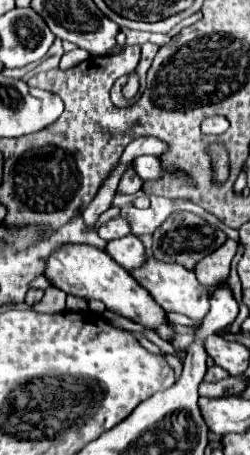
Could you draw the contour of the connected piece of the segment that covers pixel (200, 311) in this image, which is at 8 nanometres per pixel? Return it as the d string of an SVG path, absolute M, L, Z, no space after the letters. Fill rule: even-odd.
M154 257L146 259L146 267L144 269L136 269L132 271L132 277L144 287L150 291L150 295L154 297L154 301L158 305L164 307L164 311L168 313L182 313L194 321L202 321L204 315L208 313L208 307L210 307L210 301L208 301L208 289L198 283L194 271L188 271L184 267L180 267L178 263L164 263L164 261L158 261Z

